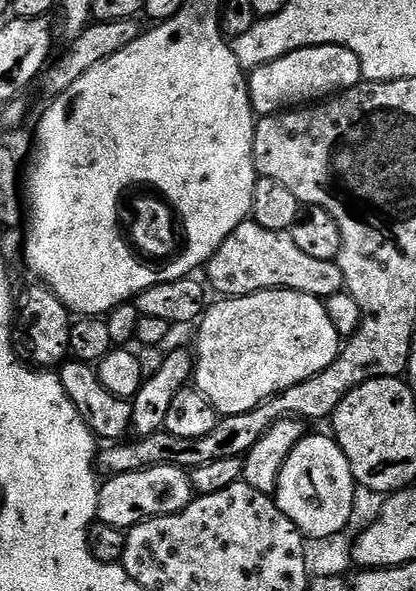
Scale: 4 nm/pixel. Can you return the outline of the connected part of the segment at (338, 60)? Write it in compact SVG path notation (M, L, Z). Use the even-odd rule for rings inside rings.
M336 44L293 50L260 68L250 69L247 89L251 108L259 116L294 110L322 102L340 92L356 88L363 80L361 62L353 50Z

